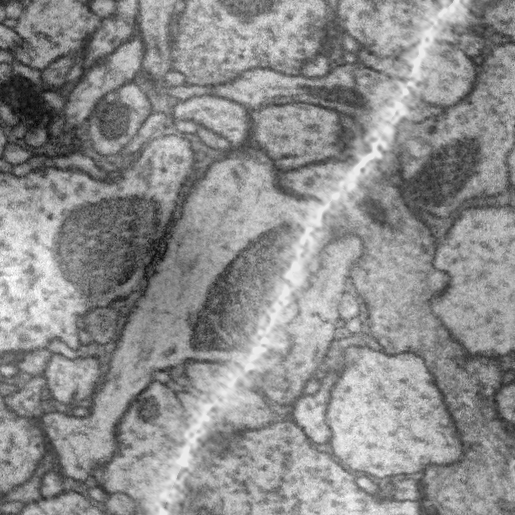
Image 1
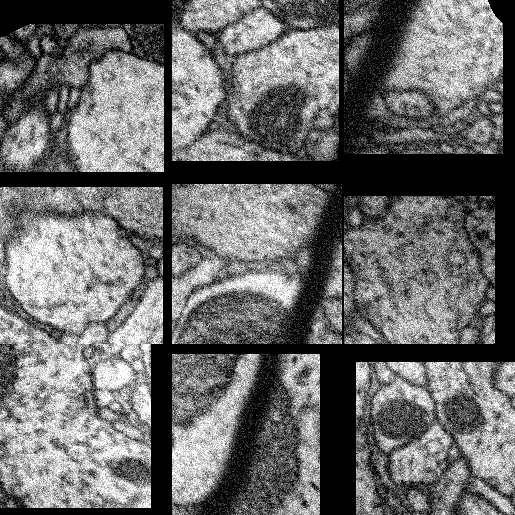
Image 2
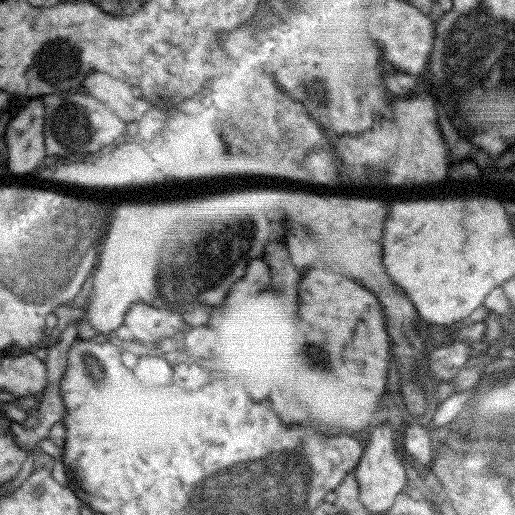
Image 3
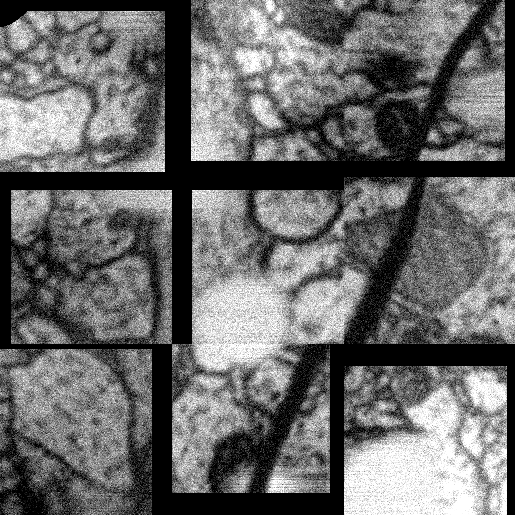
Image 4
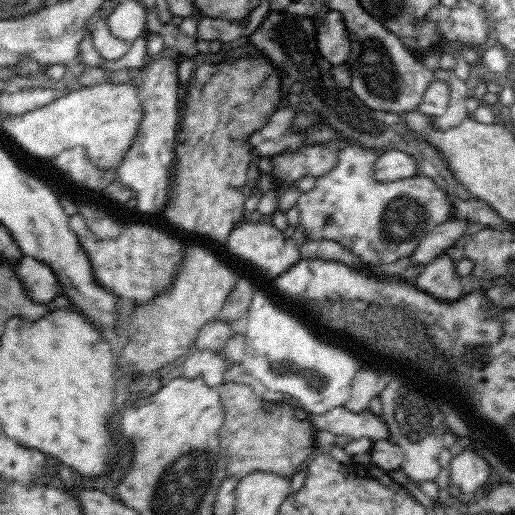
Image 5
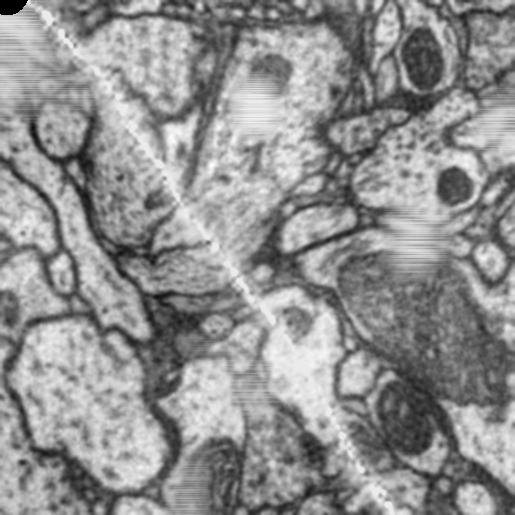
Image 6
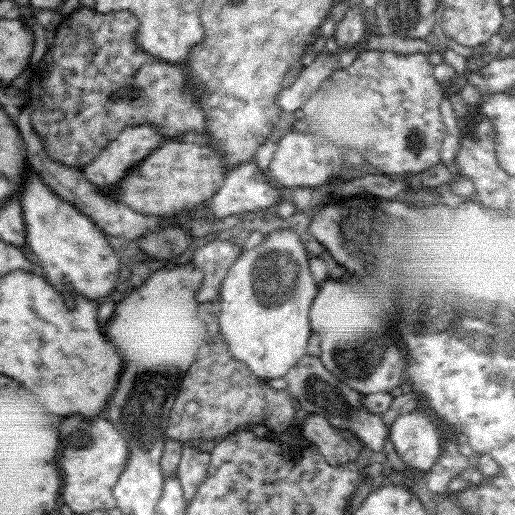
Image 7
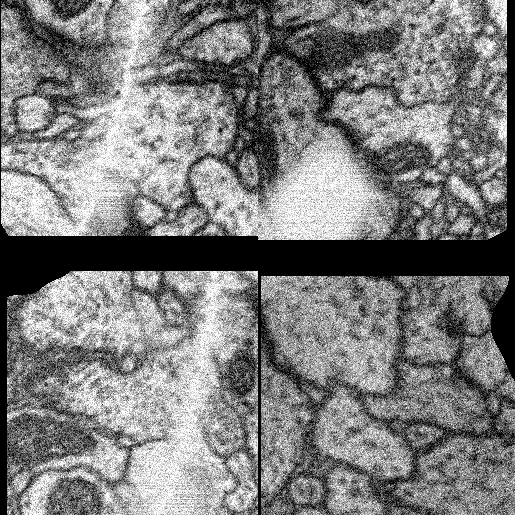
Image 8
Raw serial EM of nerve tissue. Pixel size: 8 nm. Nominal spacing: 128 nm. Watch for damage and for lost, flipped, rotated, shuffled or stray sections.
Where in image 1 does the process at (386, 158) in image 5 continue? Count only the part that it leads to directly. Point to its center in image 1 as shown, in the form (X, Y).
(218, 115)

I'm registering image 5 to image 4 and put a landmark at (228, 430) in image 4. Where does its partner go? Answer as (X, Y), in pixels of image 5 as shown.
(184, 450)

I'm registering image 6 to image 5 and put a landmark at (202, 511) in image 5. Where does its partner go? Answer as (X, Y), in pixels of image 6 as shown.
(220, 508)

